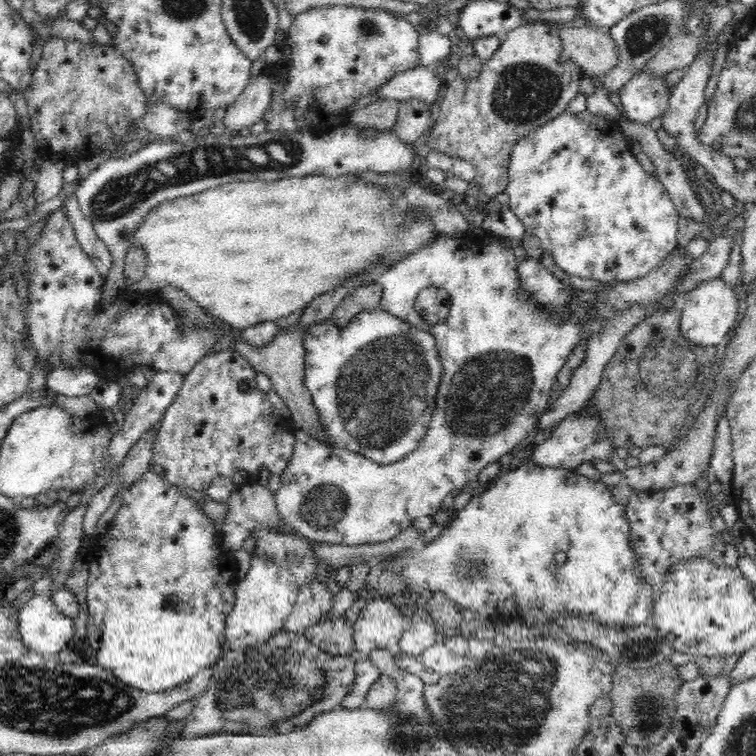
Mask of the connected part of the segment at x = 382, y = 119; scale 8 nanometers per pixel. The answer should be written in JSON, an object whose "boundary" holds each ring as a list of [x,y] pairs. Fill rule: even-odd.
{"boundary":[[[396,99],[377,100],[362,108],[356,107],[350,116],[350,124],[354,126],[374,125],[374,127],[391,131],[398,111],[399,101]]]}

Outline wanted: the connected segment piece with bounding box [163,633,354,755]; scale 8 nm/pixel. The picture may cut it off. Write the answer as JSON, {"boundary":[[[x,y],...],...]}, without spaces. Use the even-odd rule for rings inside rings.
{"boundary":[[[289,633],[276,634],[264,643],[230,651],[215,665],[209,688],[194,701],[194,710],[186,717],[182,730],[166,738],[163,755],[168,754],[172,742],[198,738],[201,735],[220,732],[273,735],[301,729],[316,713],[340,706],[346,694],[352,690],[353,671],[354,662],[348,655],[332,656],[318,649],[306,636]]]}

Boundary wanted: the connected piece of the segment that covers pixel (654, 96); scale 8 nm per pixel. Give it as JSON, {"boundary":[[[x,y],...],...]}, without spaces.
{"boundary":[[[636,73],[619,90],[618,100],[628,120],[650,123],[667,109],[670,93],[662,87],[661,78]]]}

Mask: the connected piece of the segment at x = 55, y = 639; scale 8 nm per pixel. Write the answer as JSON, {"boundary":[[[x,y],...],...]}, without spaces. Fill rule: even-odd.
{"boundary":[[[33,596],[18,614],[21,640],[41,656],[54,658],[75,637],[74,620],[61,614],[51,598]]]}

